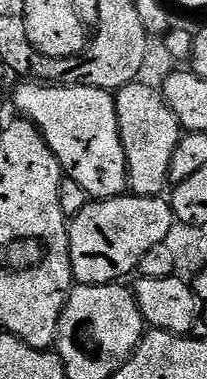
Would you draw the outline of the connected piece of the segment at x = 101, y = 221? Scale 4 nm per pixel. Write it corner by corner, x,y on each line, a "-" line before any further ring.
133,193
118,195
115,199
100,199
87,202
84,209
74,219
69,220
70,256
72,257
72,273
78,285
108,285
125,280
125,275
133,276
140,265
140,257
148,253
148,249
167,242
171,237
170,230
176,227
174,210
165,198
140,197

